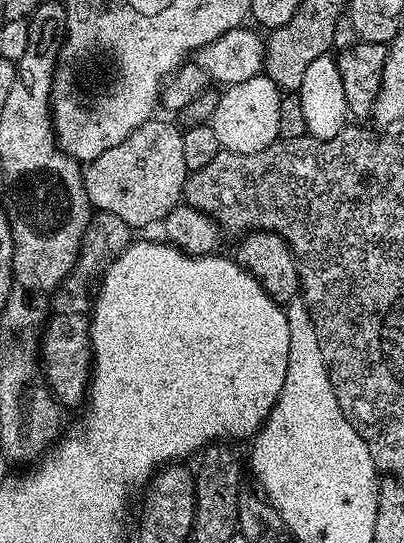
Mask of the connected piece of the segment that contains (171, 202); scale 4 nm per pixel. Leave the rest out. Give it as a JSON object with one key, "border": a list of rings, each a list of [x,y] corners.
{"border":[[[158,119],[146,120],[144,126],[132,130],[120,146],[89,161],[82,174],[91,205],[98,212],[123,220],[134,230],[157,225],[180,203],[186,191],[188,173],[184,162],[183,129],[177,123]]]}

